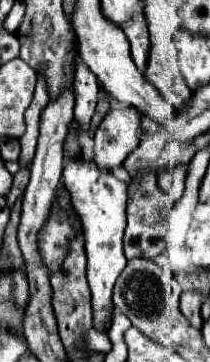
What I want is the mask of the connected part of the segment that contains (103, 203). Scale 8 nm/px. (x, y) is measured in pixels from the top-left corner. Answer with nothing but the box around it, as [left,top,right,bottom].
[64,159,126,329]

